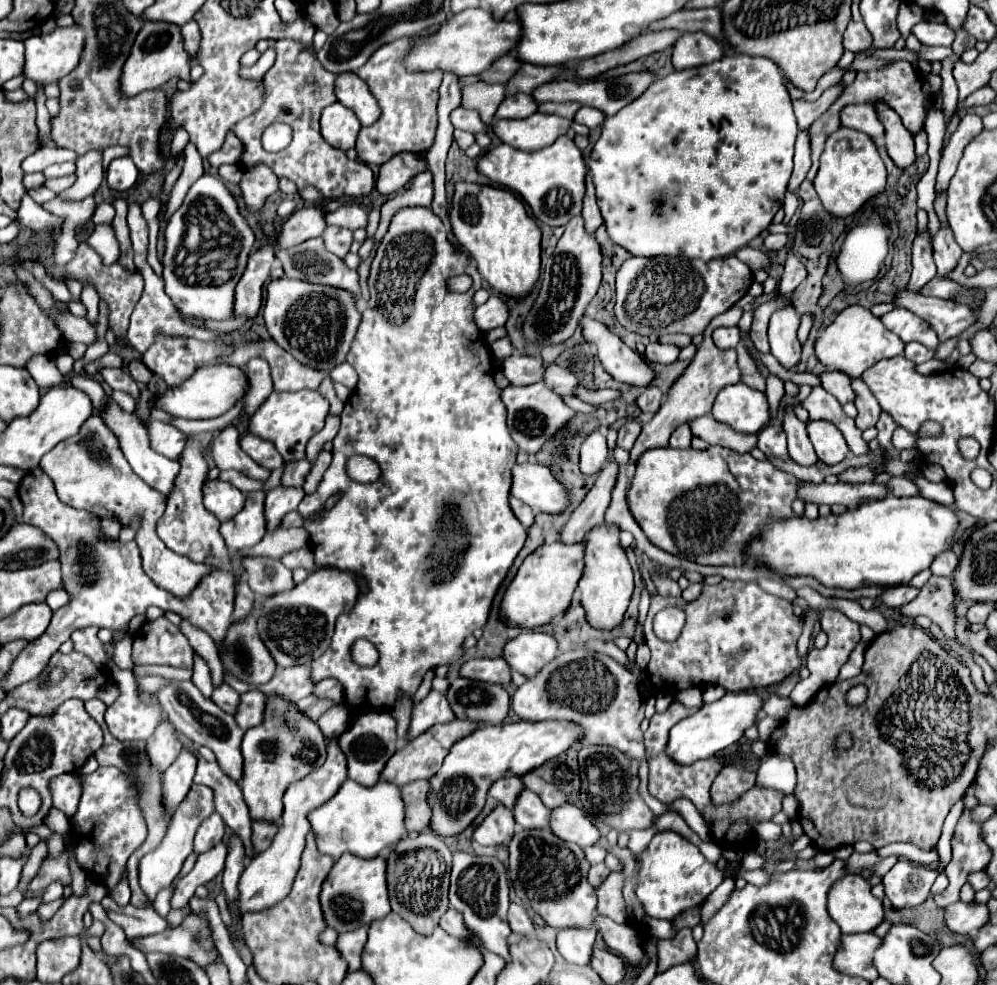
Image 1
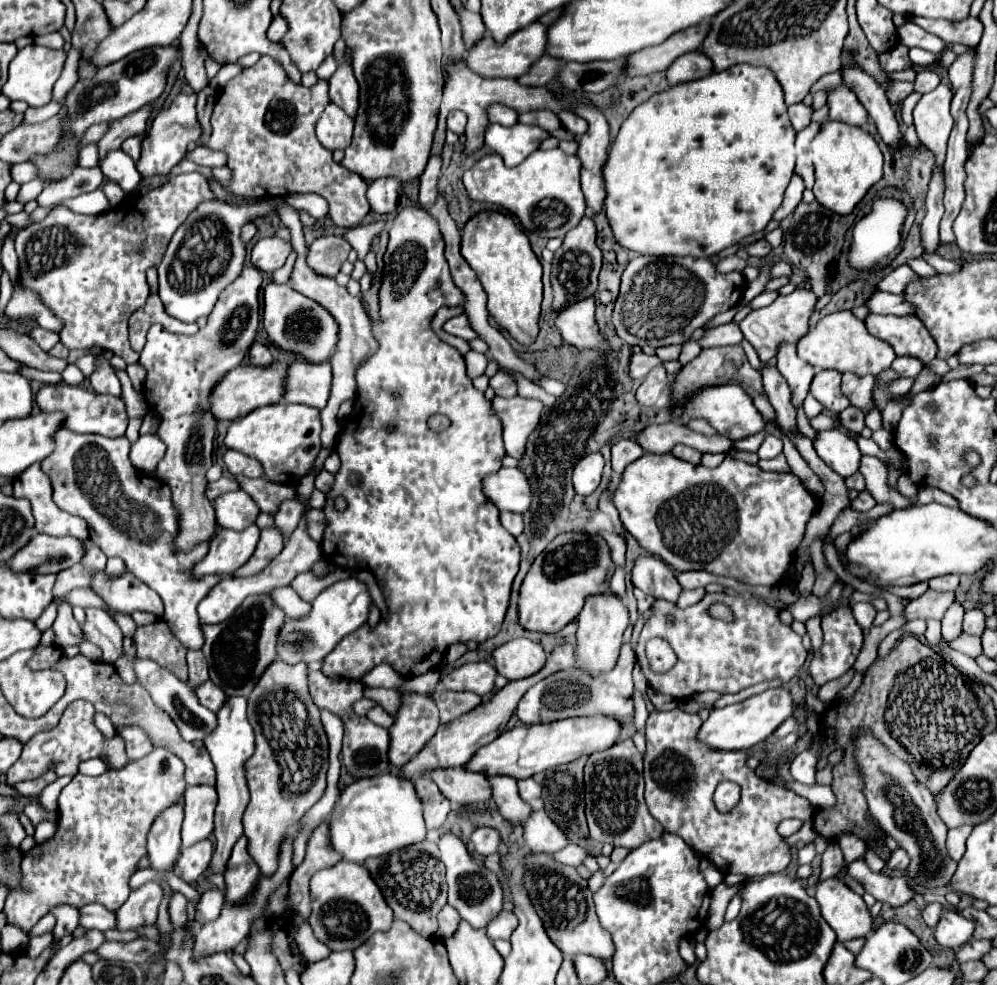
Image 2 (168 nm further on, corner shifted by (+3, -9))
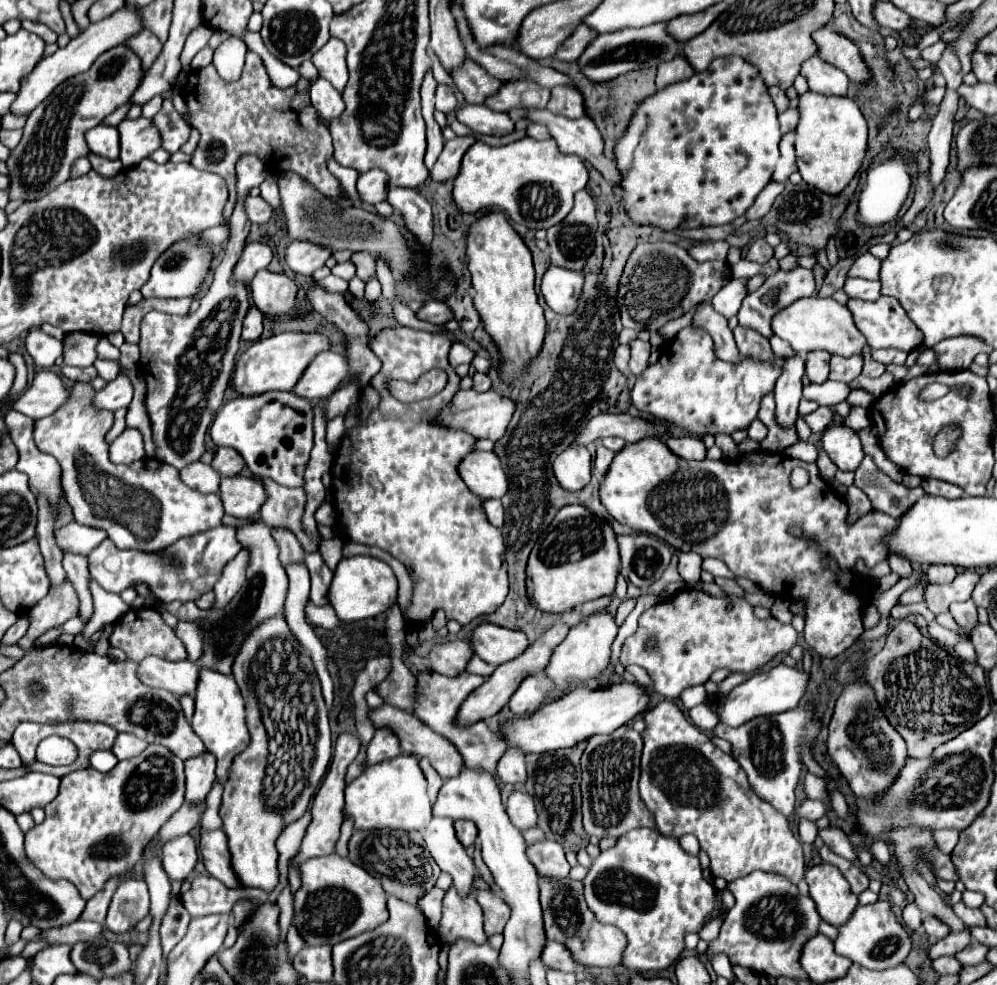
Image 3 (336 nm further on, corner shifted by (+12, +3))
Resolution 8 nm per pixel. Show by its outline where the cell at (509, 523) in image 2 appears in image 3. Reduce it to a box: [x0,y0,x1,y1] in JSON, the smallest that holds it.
[484,500,504,526]

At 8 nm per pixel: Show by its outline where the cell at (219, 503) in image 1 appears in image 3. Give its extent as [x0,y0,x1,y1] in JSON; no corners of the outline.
[220,476,266,518]

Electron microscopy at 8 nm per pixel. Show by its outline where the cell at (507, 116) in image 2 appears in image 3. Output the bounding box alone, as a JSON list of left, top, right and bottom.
[452,58,500,104]

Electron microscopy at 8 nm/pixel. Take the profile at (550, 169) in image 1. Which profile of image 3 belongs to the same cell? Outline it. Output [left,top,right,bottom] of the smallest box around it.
[454,138,588,228]

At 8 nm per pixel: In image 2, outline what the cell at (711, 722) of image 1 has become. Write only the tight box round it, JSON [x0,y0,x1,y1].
[699,688,793,750]

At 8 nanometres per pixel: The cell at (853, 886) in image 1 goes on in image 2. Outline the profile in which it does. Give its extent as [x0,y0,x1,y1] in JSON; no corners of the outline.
[817,878,873,940]

